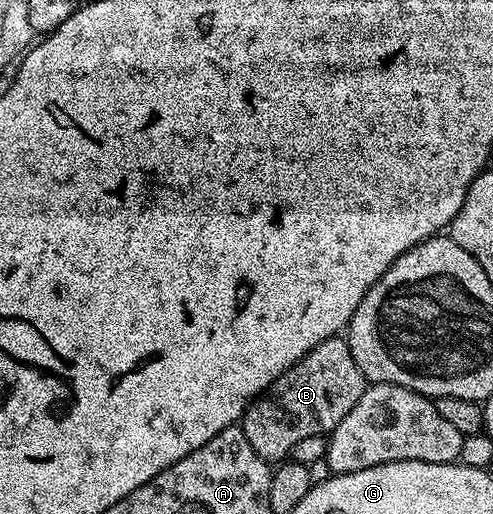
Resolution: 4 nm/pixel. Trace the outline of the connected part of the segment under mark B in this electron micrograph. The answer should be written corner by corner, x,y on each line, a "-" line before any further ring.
342,336
325,339
325,343
317,343
313,351
309,351
289,371
285,371
270,387
248,405
241,418
241,428
245,439
249,439
249,447
261,455
268,463
279,463
290,458
291,449
301,443
301,439
309,439
309,435
318,437
330,434
332,429
357,407
357,399
368,387
368,380
357,367
353,355
349,351
346,340

